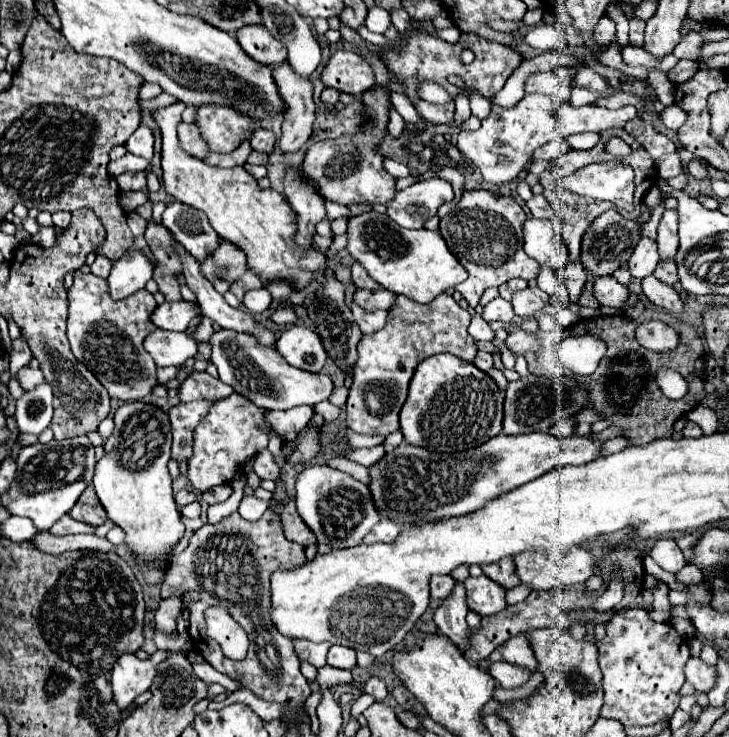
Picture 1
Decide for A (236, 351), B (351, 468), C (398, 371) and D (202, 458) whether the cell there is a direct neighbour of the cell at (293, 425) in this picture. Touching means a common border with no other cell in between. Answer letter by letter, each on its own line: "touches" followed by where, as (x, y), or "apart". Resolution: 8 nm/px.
A: touches (290, 408)
B: apart
C: apart
D: touches (274, 429)

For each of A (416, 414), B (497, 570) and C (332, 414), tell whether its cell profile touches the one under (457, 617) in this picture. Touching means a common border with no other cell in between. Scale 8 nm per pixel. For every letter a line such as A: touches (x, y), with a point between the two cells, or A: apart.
A: apart
B: apart
C: apart

